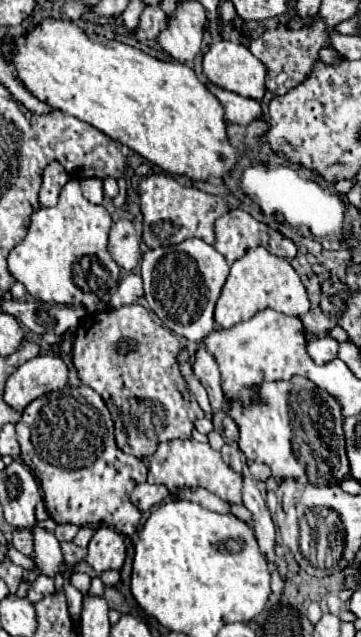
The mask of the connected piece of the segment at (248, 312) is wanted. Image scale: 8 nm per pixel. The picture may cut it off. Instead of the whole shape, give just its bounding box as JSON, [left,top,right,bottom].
[215,246,309,328]

